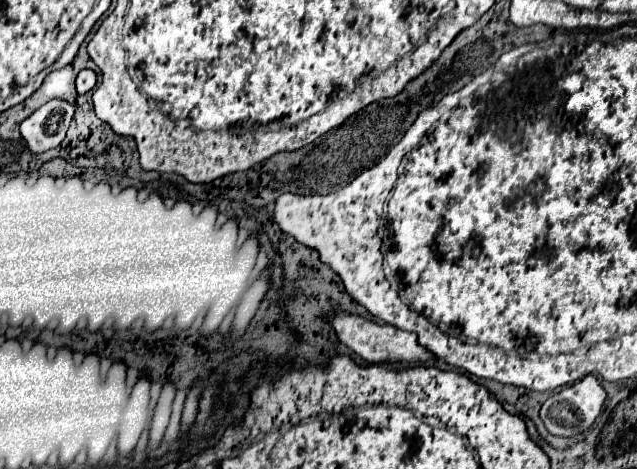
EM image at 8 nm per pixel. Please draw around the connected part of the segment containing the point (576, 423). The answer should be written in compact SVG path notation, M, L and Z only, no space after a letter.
M585 376L583 380L563 388L561 392L547 398L543 408L541 408L541 420L553 436L563 436L563 438L579 436L593 426L593 422L601 414L601 408L605 404L605 400L607 400L607 392L603 390L601 382L595 376Z

